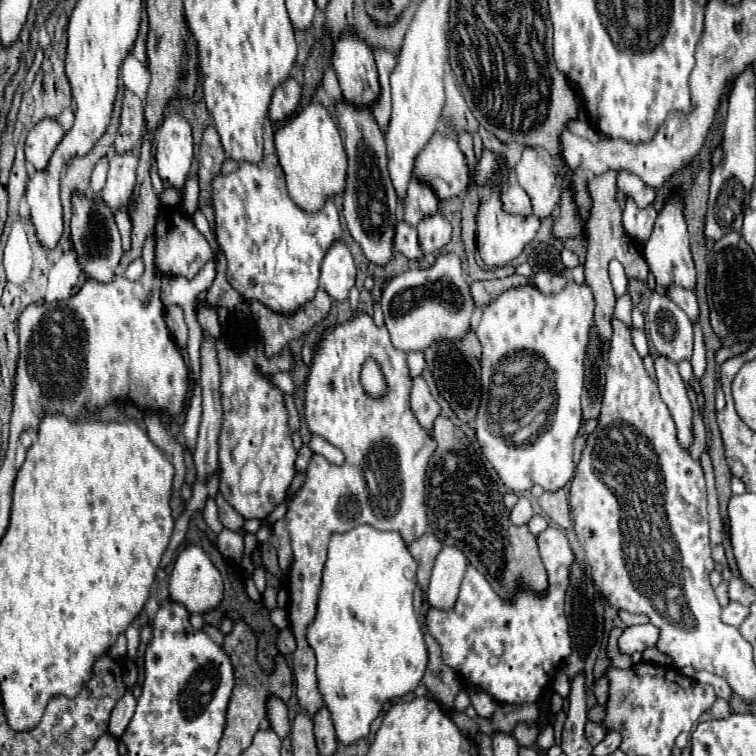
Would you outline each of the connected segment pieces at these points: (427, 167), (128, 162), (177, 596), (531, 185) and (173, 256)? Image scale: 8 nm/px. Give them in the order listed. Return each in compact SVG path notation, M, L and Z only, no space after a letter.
M434 133L416 157L412 179L430 185L438 201L444 201L464 195L470 171L458 143L444 133Z
M114 153L110 157L110 167L108 167L108 179L102 189L102 201L112 209L126 209L128 199L134 189L136 181L136 167L138 167L138 157L136 153Z
M188 545L186 549L182 549L180 555L176 557L176 563L170 575L170 597L174 601L184 603L190 613L204 613L214 609L220 603L222 591L224 591L222 577L218 569L212 565L212 561L208 559L208 555L204 553L204 549L200 545Z
M524 147L516 165L516 177L532 201L534 215L538 219L546 219L560 201L560 187L554 169L534 147Z
M162 207L160 217L156 217L156 229L154 229L154 239L156 239L156 255L154 255L154 269L158 275L166 277L184 277L184 279L194 279L194 275L214 257L208 241L200 235L200 231L194 227L192 217L176 207Z

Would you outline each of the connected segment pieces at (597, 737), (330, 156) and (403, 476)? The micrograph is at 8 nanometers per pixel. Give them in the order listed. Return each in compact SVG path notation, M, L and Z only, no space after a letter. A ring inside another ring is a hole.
M592 721L586 723L586 739L590 741L590 745L598 745L604 737L606 737L606 731L602 729L600 723L592 723Z
M322 103L306 105L282 129L276 131L276 153L286 175L292 201L304 211L318 211L328 197L340 195L346 187L346 149L336 123Z
M356 315L322 333L306 385L306 423L314 435L342 449L346 461L338 467L324 457L312 457L306 467L306 481L284 517L294 551L288 571L288 621L298 643L292 653L292 667L298 703L310 717L324 707L324 701L316 687L316 659L304 633L316 615L330 535L346 533L358 525L372 525L380 531L400 533L402 541L410 545L428 531L424 477L428 461L436 451L436 441L412 415L408 401L410 383L406 353L392 347L388 331L376 327L372 317ZM368 357L374 357L382 365L386 377L388 393L382 399L372 399L362 391L360 367Z

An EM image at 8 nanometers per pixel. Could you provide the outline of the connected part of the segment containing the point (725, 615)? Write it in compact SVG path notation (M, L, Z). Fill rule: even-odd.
M730 601L724 609L722 609L722 621L726 625L732 625L732 627L740 627L740 623L744 621L744 617L748 615L748 607L736 603L736 601Z

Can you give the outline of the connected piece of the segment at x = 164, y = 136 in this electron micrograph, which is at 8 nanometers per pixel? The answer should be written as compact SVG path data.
M172 113L168 115L160 127L156 129L154 135L154 143L156 143L156 167L160 169L160 179L164 183L164 187L182 187L186 183L188 171L194 161L194 142L192 136L192 127L188 123L188 119L180 113Z

